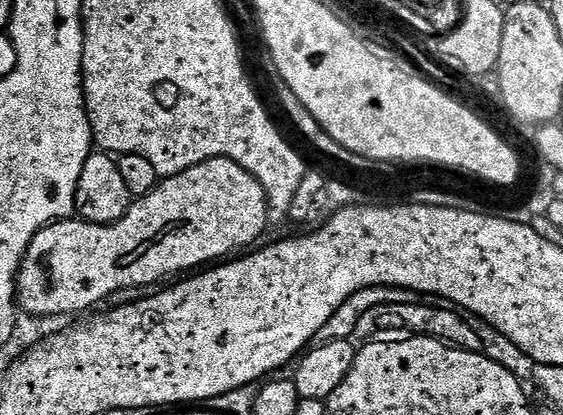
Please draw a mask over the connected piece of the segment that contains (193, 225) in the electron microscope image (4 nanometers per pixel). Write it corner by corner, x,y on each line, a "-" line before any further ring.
212,157
178,175
163,178
144,197
135,198
126,215
113,225
95,225
83,219
61,219
40,229
26,251
24,262
20,264
18,305
25,314
36,317
67,318
68,313
87,314
92,311
87,309
94,308
99,301
123,289
140,289
163,277
175,278
199,270
235,254
239,245
255,246
255,241
263,235
267,225
270,225
268,196
258,179
228,157

